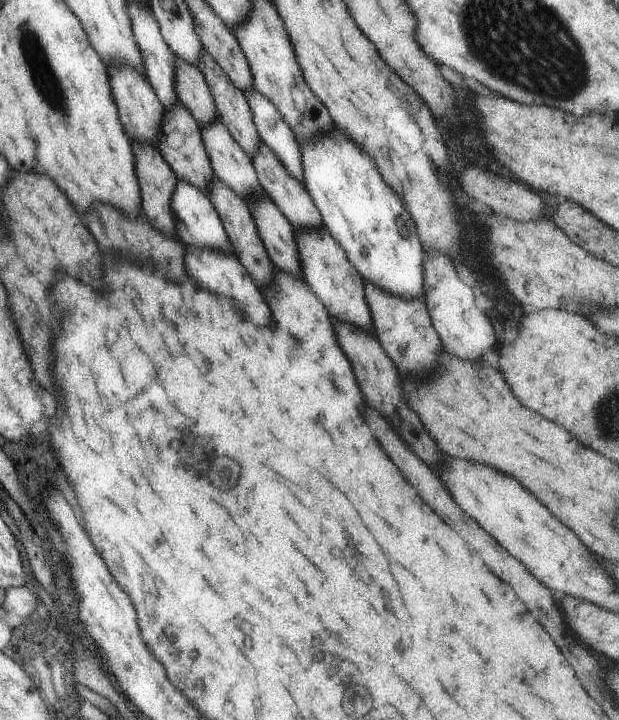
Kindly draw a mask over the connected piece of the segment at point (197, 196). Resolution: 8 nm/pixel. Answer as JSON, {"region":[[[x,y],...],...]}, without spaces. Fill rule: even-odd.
{"region":[[[178,178],[169,199],[169,208],[175,221],[176,236],[184,245],[189,244],[214,251],[231,253],[230,244],[221,224],[221,219],[215,212],[207,194],[200,188]]]}

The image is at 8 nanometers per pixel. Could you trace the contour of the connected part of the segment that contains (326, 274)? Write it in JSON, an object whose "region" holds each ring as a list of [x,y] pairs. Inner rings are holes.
{"region":[[[325,227],[295,229],[294,239],[302,266],[302,278],[308,284],[309,290],[326,308],[329,316],[373,334],[374,328],[365,300],[362,278],[349,264],[342,248],[330,236],[328,230]]]}

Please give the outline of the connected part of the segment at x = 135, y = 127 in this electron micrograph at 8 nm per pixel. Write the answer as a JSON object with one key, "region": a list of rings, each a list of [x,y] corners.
{"region":[[[124,64],[109,66],[107,74],[109,74],[109,84],[111,84],[111,96],[117,104],[122,128],[125,128],[129,138],[137,140],[137,143],[149,143],[156,148],[156,138],[160,131],[164,108],[159,102],[158,96],[155,96],[152,86],[140,72]]]}

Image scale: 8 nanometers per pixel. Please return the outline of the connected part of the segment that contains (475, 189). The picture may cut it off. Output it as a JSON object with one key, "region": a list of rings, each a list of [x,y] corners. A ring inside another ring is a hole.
{"region":[[[467,166],[461,170],[459,184],[461,184],[461,190],[465,194],[469,194],[471,198],[477,198],[485,206],[493,208],[497,214],[503,214],[514,221],[530,221],[539,217],[549,217],[550,212],[545,210],[546,207],[543,206],[539,195],[535,194],[533,190],[529,190],[525,184],[493,176],[491,172],[483,172],[483,170],[477,170],[473,166]]]}

